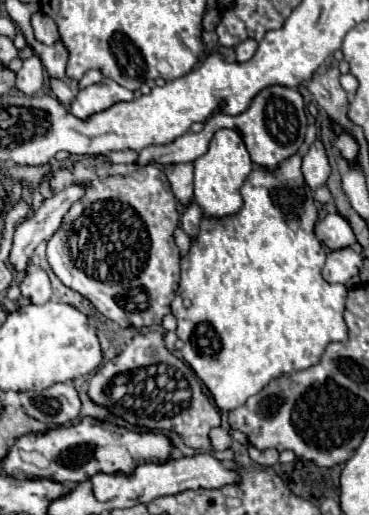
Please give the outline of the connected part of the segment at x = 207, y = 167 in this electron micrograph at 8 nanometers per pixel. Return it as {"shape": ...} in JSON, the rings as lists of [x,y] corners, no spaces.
{"shape":[[[220,128],[212,136],[208,152],[198,160],[194,160],[194,200],[202,208],[202,212],[206,216],[216,216],[216,218],[238,212],[238,208],[242,206],[242,196],[238,190],[252,168],[254,162],[248,156],[242,136],[232,128]]]}

